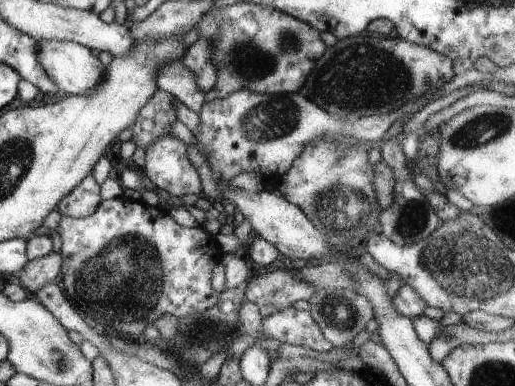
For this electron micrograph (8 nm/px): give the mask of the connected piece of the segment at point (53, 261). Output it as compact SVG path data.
M51 252L43 259L29 261L16 276L20 279L20 284L27 289L29 295L34 296L36 291L45 287L47 283L53 283L53 280L61 271L63 257L61 254Z

